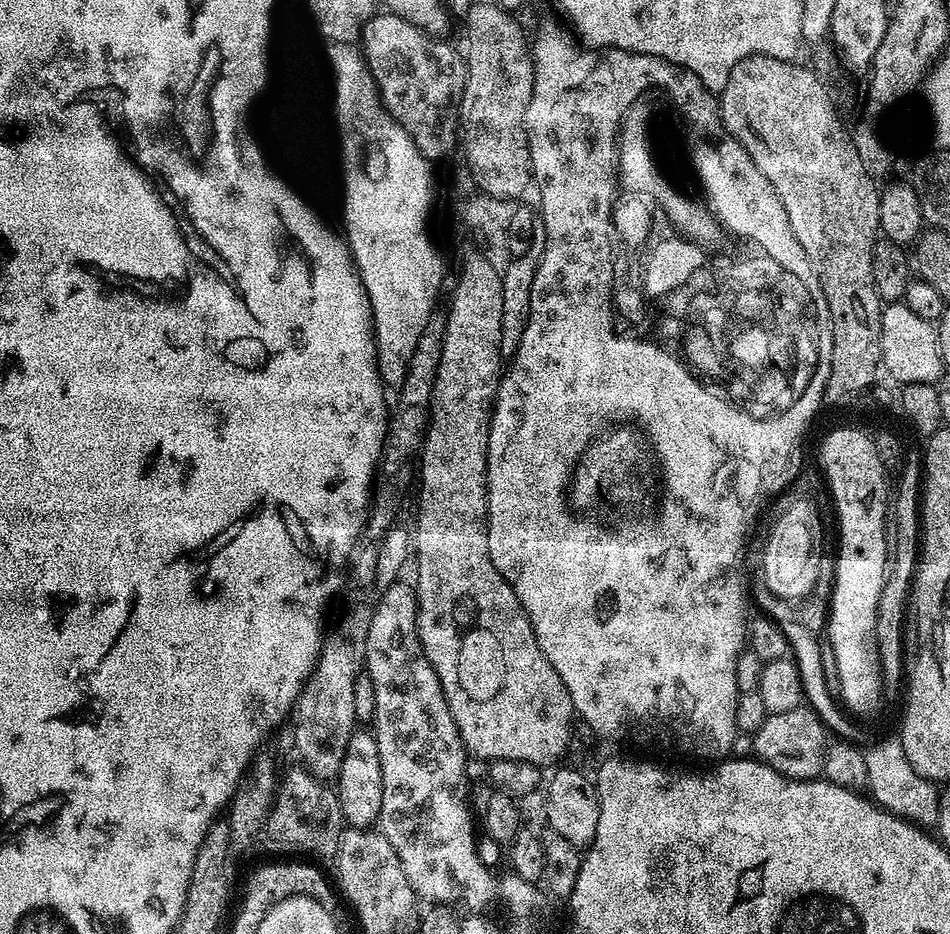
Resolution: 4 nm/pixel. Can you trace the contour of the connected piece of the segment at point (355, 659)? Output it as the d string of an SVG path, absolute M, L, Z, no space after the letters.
M358 603L345 612L345 616L337 622L336 629L333 632L331 629L325 635L324 645L320 647L320 656L294 709L295 755L304 759L301 760L303 767L313 776L325 782L331 781L339 774L346 746L358 728L354 710L354 682L364 668L361 637L368 633L371 610L370 606Z

